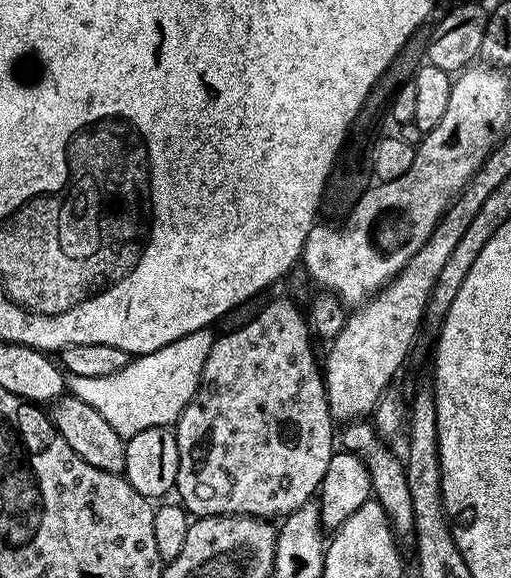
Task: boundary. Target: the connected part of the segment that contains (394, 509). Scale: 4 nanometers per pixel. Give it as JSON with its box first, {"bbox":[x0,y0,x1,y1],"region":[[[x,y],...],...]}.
{"bbox":[337,420,415,536],"region":[[[367,420],[346,423],[337,434],[338,445],[344,451],[357,455],[366,464],[371,477],[371,493],[374,501],[385,508],[392,530],[399,536],[403,534],[411,536],[415,533],[415,517],[413,516],[413,496],[409,496],[407,467],[404,459],[400,455],[398,458],[382,441],[386,442],[374,425]]]}

